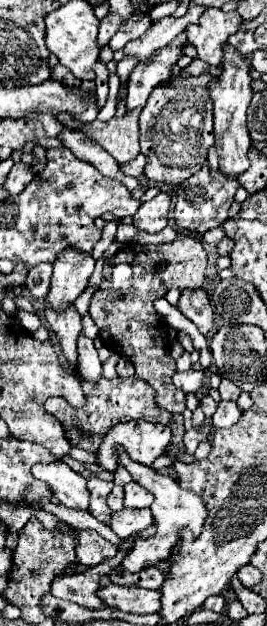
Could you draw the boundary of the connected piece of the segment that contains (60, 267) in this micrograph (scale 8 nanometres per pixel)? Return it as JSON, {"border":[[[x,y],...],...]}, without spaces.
{"border":[[[64,250],[54,262],[54,274],[46,300],[56,312],[64,312],[86,290],[94,272],[94,258],[76,250]]]}

